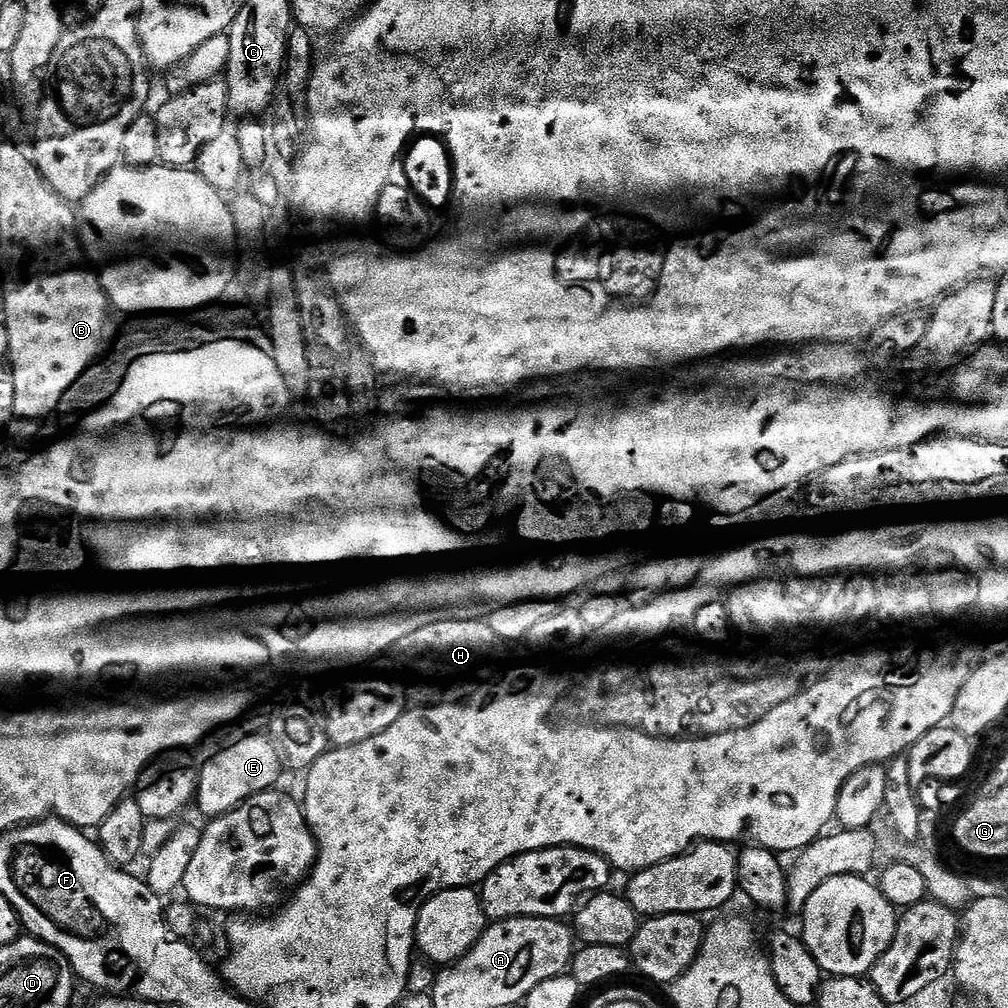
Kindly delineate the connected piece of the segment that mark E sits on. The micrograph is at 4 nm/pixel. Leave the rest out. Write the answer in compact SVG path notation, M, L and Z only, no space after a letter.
M267 735L240 740L198 768L195 807L200 807L201 814L208 822L226 817L236 808L242 808L263 797L260 796L263 792L270 791L280 780L280 768L282 769L280 752Z

